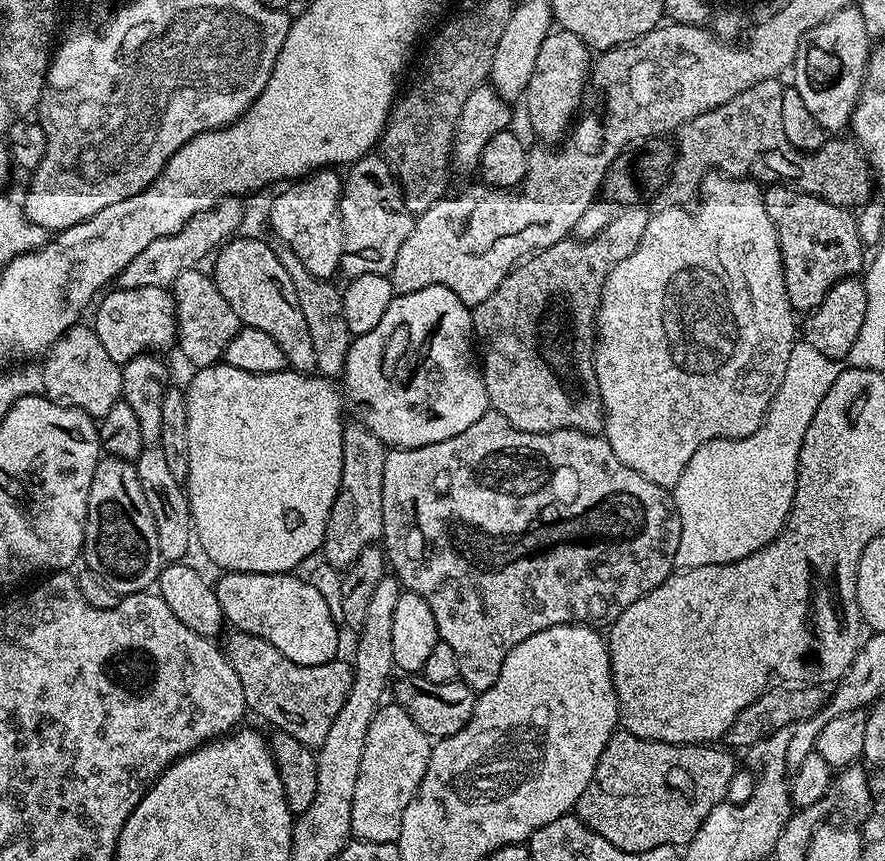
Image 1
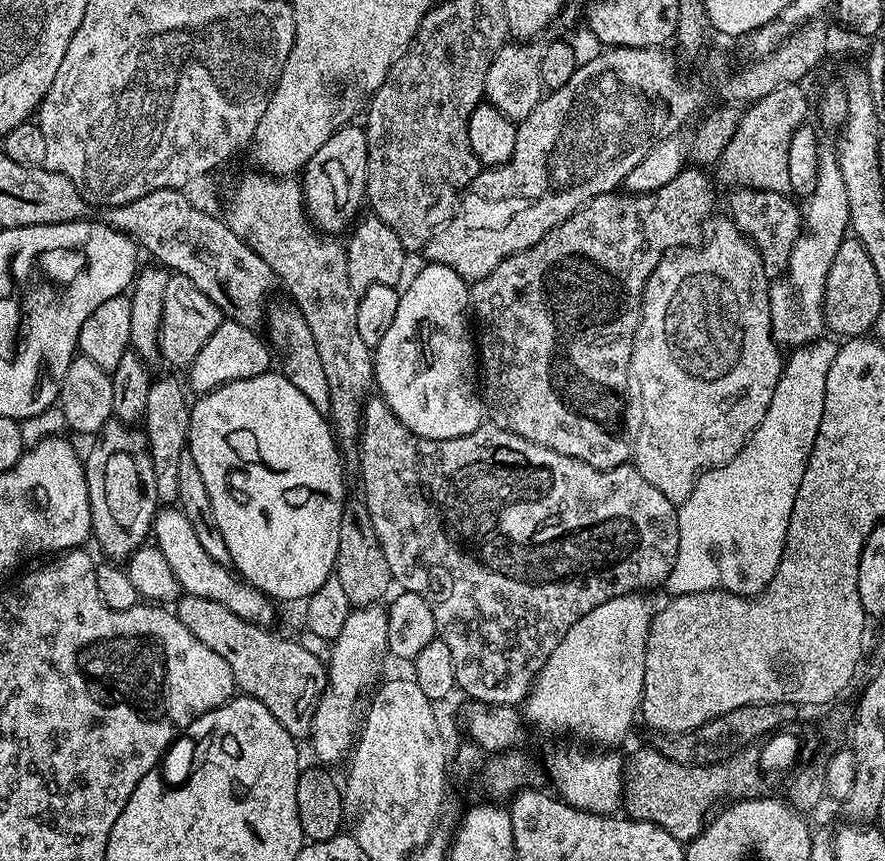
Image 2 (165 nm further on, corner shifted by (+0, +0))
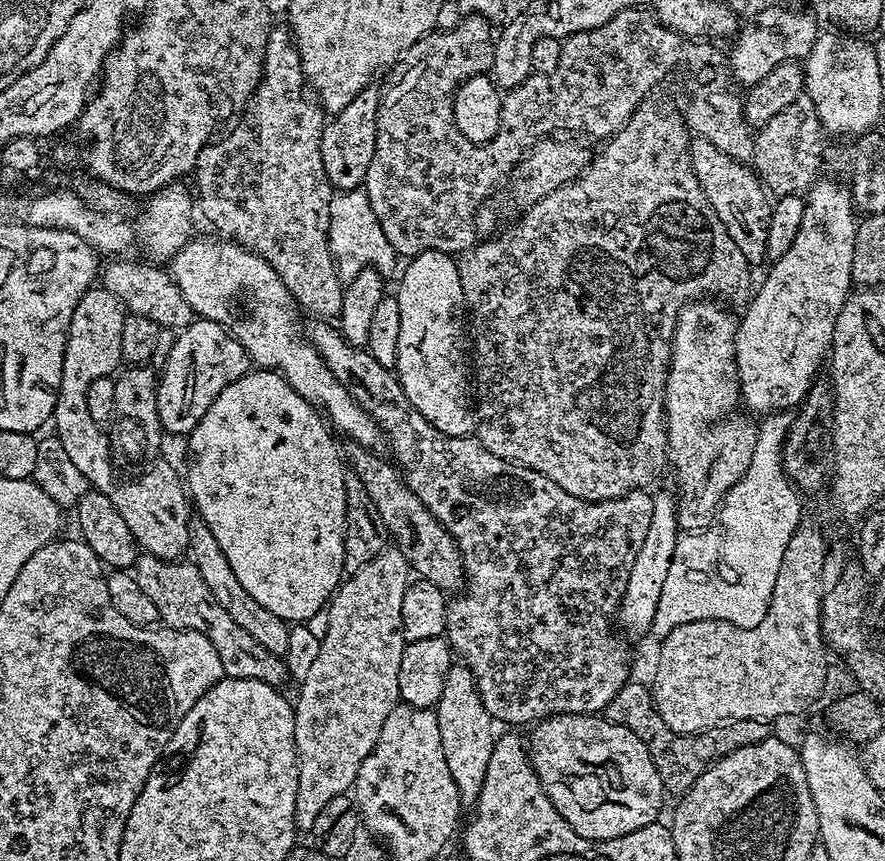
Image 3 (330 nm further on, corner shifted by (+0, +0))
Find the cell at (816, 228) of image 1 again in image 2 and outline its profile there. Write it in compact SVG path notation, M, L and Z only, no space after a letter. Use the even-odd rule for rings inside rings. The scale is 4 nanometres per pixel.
M737 187L728 196L728 212L736 228L747 236L760 252L764 273L770 278L781 277L787 270L792 247L802 231L802 208L791 195L767 192L757 188Z

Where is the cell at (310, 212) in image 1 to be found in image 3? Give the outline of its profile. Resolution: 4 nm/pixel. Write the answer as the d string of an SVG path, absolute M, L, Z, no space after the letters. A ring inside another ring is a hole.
M369 86L346 106L346 110L335 113L325 123L322 134L322 166L326 166L326 178L332 183L333 189L340 192L351 192L364 183L370 160L374 157L375 124L379 110L381 89Z

